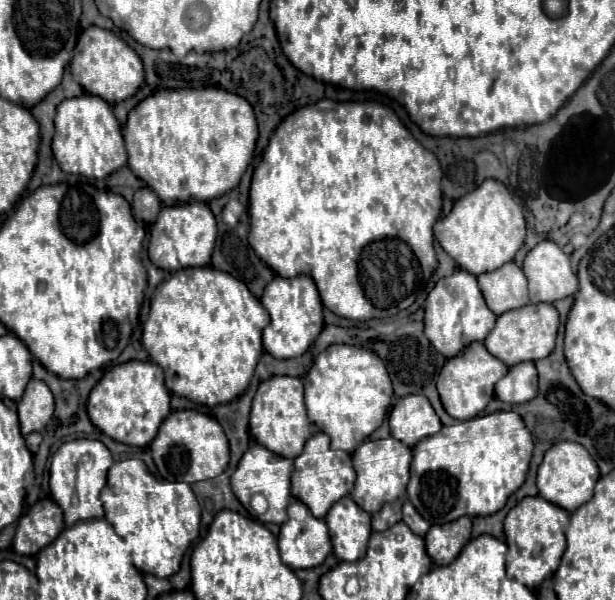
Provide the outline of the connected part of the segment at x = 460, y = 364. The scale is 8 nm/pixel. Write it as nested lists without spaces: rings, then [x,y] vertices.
[[[471,343],[467,345],[457,357],[447,359],[447,363],[443,365],[439,379],[437,379],[437,391],[441,397],[441,403],[445,407],[445,411],[455,417],[455,419],[471,419],[477,413],[481,413],[485,409],[485,405],[493,399],[493,385],[507,373],[507,365],[503,361],[499,361],[497,357],[493,357],[483,343]]]

